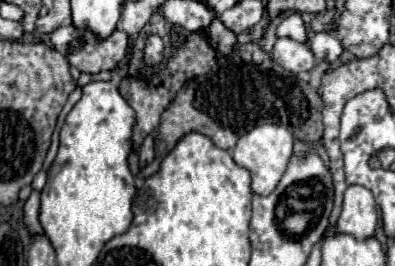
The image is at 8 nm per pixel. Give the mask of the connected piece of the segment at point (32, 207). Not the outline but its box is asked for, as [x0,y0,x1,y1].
[23,192,43,236]

